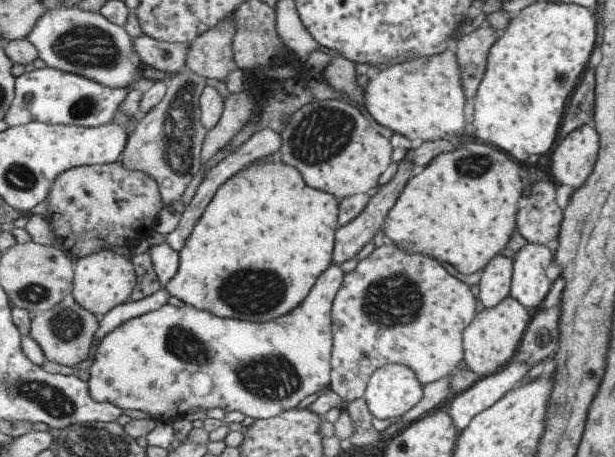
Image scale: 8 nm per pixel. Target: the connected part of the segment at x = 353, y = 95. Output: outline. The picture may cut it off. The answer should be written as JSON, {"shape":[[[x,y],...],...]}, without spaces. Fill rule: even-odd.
{"shape":[[[335,56],[331,58],[323,80],[327,80],[327,84],[335,90],[335,92],[343,92],[349,96],[349,100],[353,102],[361,102],[363,104],[363,88],[359,88],[355,84],[355,62],[343,58],[343,56]]]}

